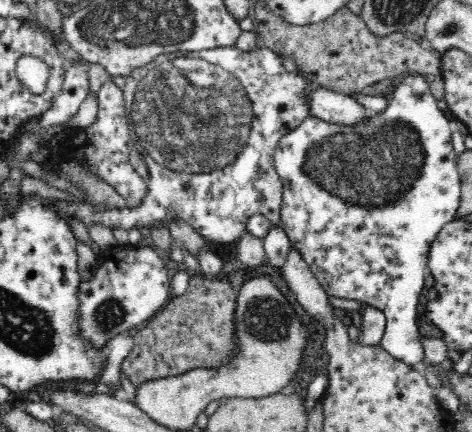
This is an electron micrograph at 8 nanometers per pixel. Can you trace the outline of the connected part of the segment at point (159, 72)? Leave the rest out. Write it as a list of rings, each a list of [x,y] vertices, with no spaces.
[[[234,46],[234,47],[226,47],[226,48],[216,48],[216,49],[213,49],[213,50],[204,50],[204,51],[199,51],[199,52],[194,52],[194,54],[192,54],[192,52],[190,52],[190,54],[188,54],[188,53],[183,53],[183,52],[179,52],[179,53],[171,53],[171,54],[168,54],[168,55],[159,55],[159,56],[158,56],[158,57],[157,57],[157,58],[156,58],[156,59],[155,59],[155,61],[153,61],[153,62],[150,62],[150,63],[148,63],[148,64],[146,64],[146,65],[145,65],[145,66],[142,66],[142,67],[139,67],[139,68],[136,68],[136,69],[135,69],[135,70],[134,70],[134,71],[133,71],[133,72],[132,72],[132,74],[130,74],[130,75],[129,75],[129,76],[128,76],[128,77],[127,77],[127,78],[126,78],[126,88],[124,88],[124,90],[123,90],[123,95],[122,95],[122,97],[124,97],[124,102],[125,102],[125,106],[126,106],[126,108],[125,108],[125,110],[126,110],[126,116],[128,116],[128,128],[130,128],[130,136],[132,136],[132,143],[133,143],[133,148],[134,148],[134,149],[136,149],[136,150],[138,150],[138,152],[139,152],[139,153],[140,153],[140,154],[141,154],[141,155],[142,155],[142,157],[143,157],[143,158],[144,158],[144,161],[146,161],[146,165],[147,165],[147,166],[148,166],[148,171],[149,171],[149,172],[150,172],[150,181],[148,181],[148,184],[149,184],[149,194],[148,194],[148,197],[147,197],[147,198],[146,198],[146,199],[144,199],[144,202],[142,202],[142,206],[138,206],[138,208],[127,208],[127,207],[125,207],[125,206],[123,206],[123,209],[121,209],[121,204],[119,204],[119,206],[118,206],[118,207],[117,207],[117,208],[116,208],[116,209],[114,209],[114,210],[113,210],[113,211],[108,211],[108,212],[107,212],[107,213],[98,213],[98,211],[96,211],[96,212],[95,212],[95,213],[94,213],[94,211],[93,211],[93,210],[92,210],[92,209],[91,209],[91,208],[90,208],[90,207],[88,207],[88,205],[78,205],[78,204],[74,204],[74,203],[71,203],[71,202],[65,202],[65,201],[62,201],[62,202],[61,202],[61,201],[59,201],[59,200],[56,200],[56,204],[52,204],[52,205],[54,205],[54,208],[51,208],[51,206],[49,206],[49,204],[47,204],[47,201],[46,201],[46,199],[44,199],[44,202],[46,202],[46,205],[48,205],[48,207],[50,207],[50,209],[52,209],[52,211],[56,211],[56,213],[58,213],[58,217],[60,217],[60,218],[62,218],[62,219],[64,219],[64,221],[66,221],[66,222],[68,222],[68,224],[70,224],[70,222],[71,222],[71,218],[72,218],[72,217],[73,217],[73,216],[74,216],[74,215],[76,215],[76,217],[80,217],[80,219],[84,219],[84,223],[86,223],[86,226],[88,226],[88,225],[89,225],[89,224],[90,224],[90,223],[91,223],[91,222],[101,222],[101,223],[102,223],[102,224],[105,224],[105,225],[106,225],[106,226],[109,226],[109,227],[110,227],[110,228],[112,228],[112,227],[115,227],[115,226],[116,226],[116,225],[118,225],[118,227],[128,227],[128,228],[135,228],[135,229],[136,229],[136,228],[138,228],[138,226],[140,226],[140,227],[143,227],[143,226],[144,226],[144,227],[147,227],[147,228],[148,228],[148,227],[149,227],[149,226],[150,226],[150,225],[158,225],[158,224],[167,224],[167,222],[168,222],[168,221],[169,221],[169,220],[170,220],[170,219],[171,219],[171,218],[172,218],[172,217],[180,217],[180,218],[182,218],[182,219],[184,219],[184,220],[186,220],[186,222],[188,222],[188,223],[190,223],[190,225],[192,225],[192,227],[194,227],[194,229],[196,229],[196,231],[198,231],[198,233],[200,233],[200,236],[202,236],[202,238],[204,238],[204,240],[209,240],[209,241],[210,241],[210,242],[212,242],[212,243],[234,243],[234,242],[236,242],[236,241],[237,241],[237,240],[238,240],[238,239],[239,239],[239,238],[240,238],[240,237],[241,237],[241,236],[242,236],[242,235],[243,235],[243,232],[244,232],[244,231],[245,231],[245,230],[246,230],[246,226],[247,226],[247,224],[248,224],[248,220],[250,220],[250,218],[252,218],[252,216],[254,216],[254,214],[263,214],[263,215],[264,215],[264,216],[265,216],[265,217],[266,217],[266,218],[268,218],[268,219],[269,219],[269,220],[270,220],[270,222],[272,222],[272,223],[276,223],[276,225],[280,225],[280,224],[281,224],[281,206],[282,206],[282,198],[283,198],[283,187],[282,187],[282,183],[280,183],[280,176],[278,176],[278,173],[277,173],[277,172],[276,172],[276,169],[275,169],[275,166],[274,166],[274,165],[273,165],[273,156],[274,156],[274,153],[275,153],[275,150],[276,150],[276,147],[277,147],[277,146],[278,146],[278,142],[279,142],[279,140],[280,140],[280,139],[281,139],[281,138],[282,138],[282,137],[283,137],[283,136],[284,136],[284,135],[285,135],[285,134],[288,134],[288,133],[289,133],[289,132],[292,132],[292,130],[295,130],[295,129],[296,129],[296,128],[298,128],[298,126],[300,126],[300,124],[302,124],[302,122],[303,122],[303,121],[304,121],[304,120],[306,120],[306,118],[308,118],[308,117],[310,117],[310,115],[308,115],[308,107],[306,107],[306,103],[305,103],[305,96],[306,96],[306,94],[308,94],[308,92],[310,92],[310,90],[314,90],[314,88],[320,88],[320,87],[316,87],[316,85],[312,85],[312,83],[310,83],[310,81],[306,81],[306,79],[304,79],[304,77],[300,77],[300,75],[298,75],[298,71],[296,71],[296,65],[294,65],[294,63],[292,63],[292,61],[288,61],[288,59],[282,59],[282,57],[278,57],[278,56],[276,56],[276,55],[274,55],[274,53],[272,53],[272,51],[270,51],[270,50],[268,50],[268,48],[265,48],[265,49],[264,49],[264,50],[259,50],[259,49],[255,49],[255,50],[254,50],[254,51],[253,51],[253,52],[250,52],[250,53],[246,53],[246,52],[243,52],[243,51],[240,51],[240,50],[238,50],[238,48],[236,48],[236,47],[235,47],[235,46]]]

